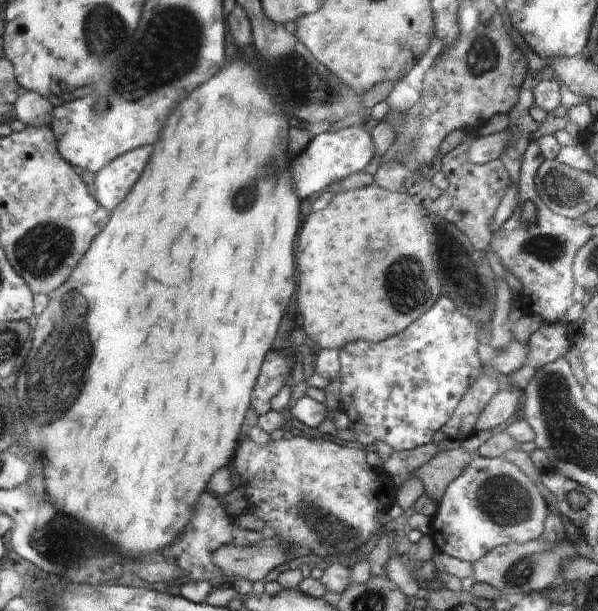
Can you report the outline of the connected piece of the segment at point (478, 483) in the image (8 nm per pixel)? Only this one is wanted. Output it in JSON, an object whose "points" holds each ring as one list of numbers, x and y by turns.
{"points":[[476,455,472,464,448,484,442,500,437,504,437,512,432,516,430,535,439,552,473,563,497,546,524,544,528,540,540,538,544,532,544,520,549,513,546,508,546,500,543,495,540,496,536,484,513,462,504,456,482,458]]}

